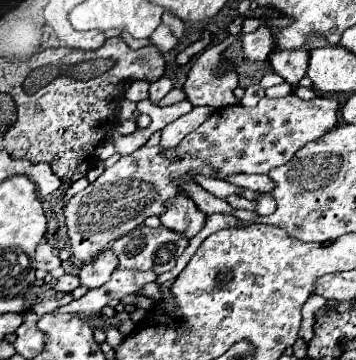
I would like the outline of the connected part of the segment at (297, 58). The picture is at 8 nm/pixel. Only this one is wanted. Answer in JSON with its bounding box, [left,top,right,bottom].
[270,50,308,86]

